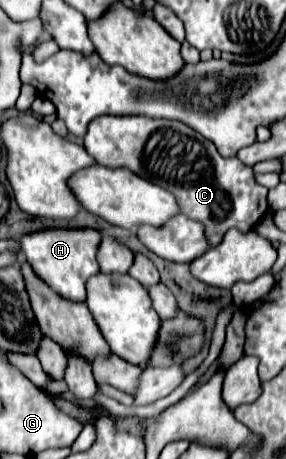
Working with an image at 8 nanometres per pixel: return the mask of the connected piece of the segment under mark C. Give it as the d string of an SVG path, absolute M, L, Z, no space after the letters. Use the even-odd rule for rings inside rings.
M99 116L87 128L85 148L97 164L109 168L125 166L145 180L151 180L153 184L167 186L175 200L179 200L179 208L183 208L183 214L191 220L199 220L203 228L207 228L209 246L217 246L229 228L237 228L241 232L251 230L267 212L267 188L255 182L253 168L245 166L237 158L223 158L211 140L203 138L199 132L181 122L157 120L147 116Z

